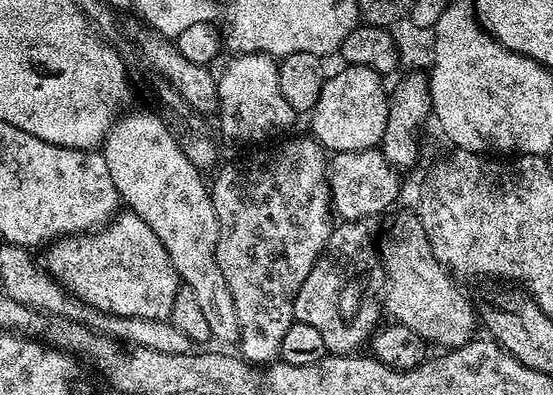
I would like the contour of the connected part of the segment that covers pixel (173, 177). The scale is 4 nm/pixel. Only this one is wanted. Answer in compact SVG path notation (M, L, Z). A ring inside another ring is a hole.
M131 112L120 115L107 133L107 139L101 145L105 162L109 166L109 178L113 178L113 186L117 186L119 199L130 211L138 216L161 238L161 246L169 254L179 279L197 297L201 311L209 322L209 330L217 341L238 341L237 310L233 306L233 294L229 294L229 286L225 286L225 278L221 274L221 266L217 266L217 214L213 206L211 189L208 181L203 181L204 173L187 157L184 145L175 141L173 133L166 124L151 112Z

